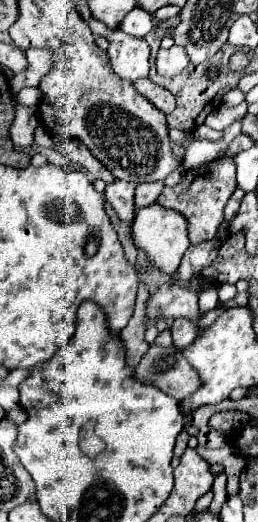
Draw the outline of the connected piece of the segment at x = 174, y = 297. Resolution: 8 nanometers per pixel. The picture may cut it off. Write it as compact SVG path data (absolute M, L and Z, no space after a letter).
M164 283L160 285L146 301L146 317L149 322L156 319L176 319L176 317L188 317L200 325L200 331L216 317L220 317L222 309L214 309L208 315L198 315L198 293L190 291L188 287L180 283Z

